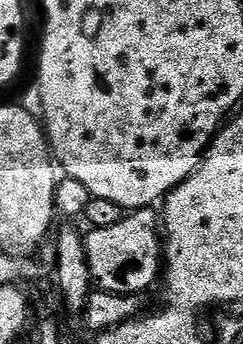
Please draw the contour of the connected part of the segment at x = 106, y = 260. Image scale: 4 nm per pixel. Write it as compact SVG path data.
M152 206L141 207L137 211L122 214L115 225L94 227L85 235L85 248L91 277L100 290L116 295L141 295L156 279L158 282L163 271L163 235L159 230L158 212Z

